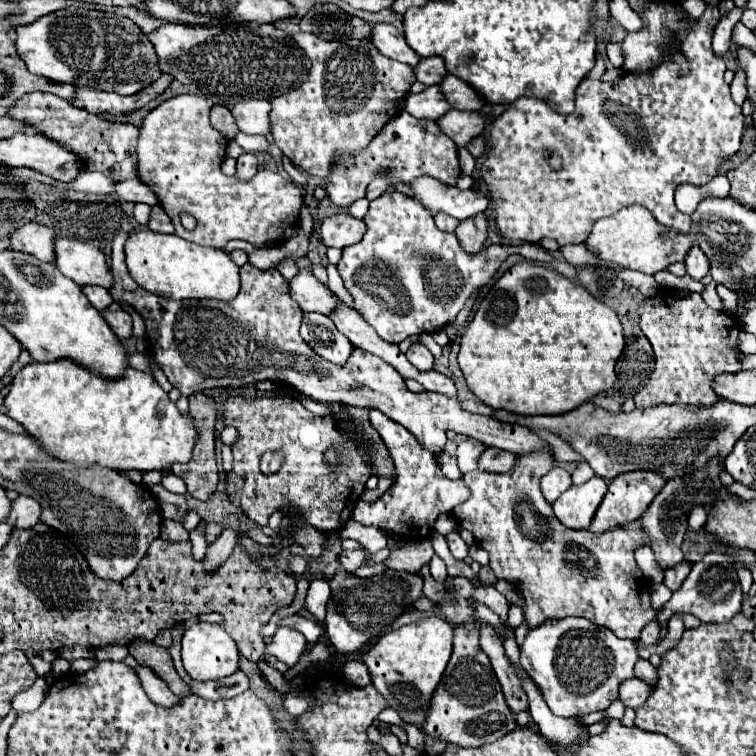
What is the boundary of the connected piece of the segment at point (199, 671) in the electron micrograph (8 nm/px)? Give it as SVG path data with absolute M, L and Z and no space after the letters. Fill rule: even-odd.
M198 622L190 626L184 636L182 636L182 662L190 678L206 682L206 680L220 680L230 674L234 674L240 666L240 650L232 636L220 626L220 624L208 624L208 622Z

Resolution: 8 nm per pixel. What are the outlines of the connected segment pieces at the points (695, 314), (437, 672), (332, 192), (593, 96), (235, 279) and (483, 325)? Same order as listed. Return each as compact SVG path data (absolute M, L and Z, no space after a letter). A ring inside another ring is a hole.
M660 288L658 294L644 298L640 302L638 316L640 330L654 348L656 366L648 384L634 396L636 408L644 410L658 404L684 404L702 408L718 402L720 398L712 390L712 380L722 372L742 370L744 354L738 348L738 316L728 316L726 312L708 308L696 292L680 298L668 288Z
M436 616L420 618L418 622L406 624L378 638L378 642L362 656L362 662L368 666L372 676L372 684L386 698L388 706L400 714L402 722L412 724L418 730L422 730L430 710L432 694L438 688L452 656L452 632L454 628Z
M400 110L362 152L342 158L338 170L324 180L328 198L336 206L350 206L358 198L364 198L366 186L376 172L390 172L394 180L406 184L410 184L422 174L430 174L432 178L438 178L444 184L456 186L456 180L460 176L458 148L444 132L438 130L436 124L432 126L432 120L418 120L406 110Z
M708 6L698 18L698 26L684 40L682 54L690 62L690 72L686 76L678 76L678 66L672 62L648 74L624 74L618 82L586 78L576 90L576 110L570 116L554 112L538 98L518 98L508 106L490 128L490 152L480 168L500 234L522 242L552 238L560 246L580 244L586 240L594 220L632 204L646 206L660 224L690 234L692 218L676 208L674 190L684 182L708 184L716 176L720 162L738 152L744 126L742 110L730 98L730 88L724 82L726 64L720 56L714 56L710 46L710 30L714 30L718 20L718 8ZM546 152L558 154L562 158L562 168L554 170L548 164Z
M138 228L124 246L130 276L148 292L174 300L222 300L230 302L240 292L240 268L224 250L192 244L176 234L158 234Z
M524 260L504 272L484 296L466 334L460 338L458 364L474 396L494 410L502 408L522 416L564 414L614 386L614 366L622 350L624 332L614 310L556 270Z

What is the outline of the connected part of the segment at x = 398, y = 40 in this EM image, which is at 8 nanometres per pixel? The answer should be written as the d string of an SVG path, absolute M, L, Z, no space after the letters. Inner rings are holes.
M382 22L372 24L370 40L384 56L388 56L392 60L398 60L398 62L404 62L410 66L416 66L420 60L420 56L406 44L404 36L392 24L386 24L386 22L384 24Z

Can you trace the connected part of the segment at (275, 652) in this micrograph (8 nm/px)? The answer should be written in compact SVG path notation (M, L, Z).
M278 628L270 644L266 644L264 648L264 658L270 658L270 656L278 658L280 662L292 668L304 650L306 650L306 638L302 632L294 628Z

